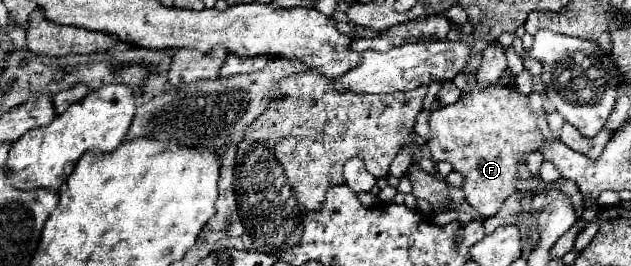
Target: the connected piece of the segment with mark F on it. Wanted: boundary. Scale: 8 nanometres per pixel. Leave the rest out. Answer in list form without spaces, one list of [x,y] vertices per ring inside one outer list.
[[[491,83],[487,87],[474,84],[457,102],[452,105],[439,107],[437,111],[431,113],[429,117],[429,139],[427,147],[431,151],[433,161],[447,161],[453,165],[457,173],[463,175],[463,193],[465,201],[479,211],[483,219],[489,219],[497,215],[501,209],[503,201],[515,193],[517,189],[517,179],[519,179],[519,169],[517,165],[527,159],[527,153],[539,151],[545,143],[545,137],[539,131],[537,125],[537,115],[529,107],[529,97],[519,93],[515,85],[507,83]]]

